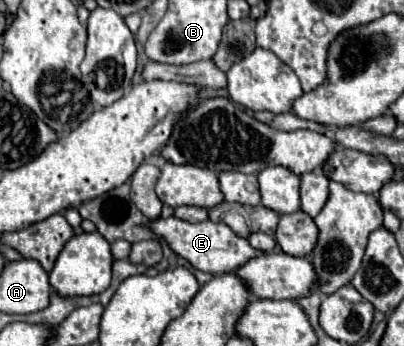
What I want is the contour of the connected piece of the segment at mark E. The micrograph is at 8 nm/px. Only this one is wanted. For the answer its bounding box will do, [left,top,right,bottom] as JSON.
[148,217,262,273]

